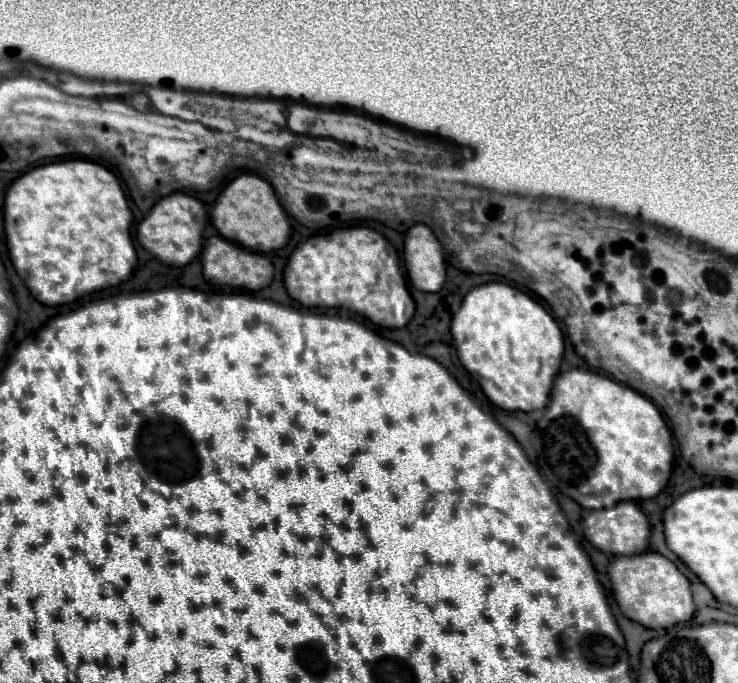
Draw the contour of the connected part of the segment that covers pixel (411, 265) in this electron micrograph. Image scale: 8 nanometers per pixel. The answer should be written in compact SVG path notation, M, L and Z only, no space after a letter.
M415 224L405 236L405 268L411 284L423 292L439 292L445 282L441 244L425 224Z

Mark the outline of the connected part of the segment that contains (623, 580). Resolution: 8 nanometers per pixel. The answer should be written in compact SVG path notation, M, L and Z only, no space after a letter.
M659 552L613 558L609 564L609 580L621 612L629 620L639 622L645 628L671 628L679 622L687 622L693 618L695 604L689 580L671 560L667 560Z

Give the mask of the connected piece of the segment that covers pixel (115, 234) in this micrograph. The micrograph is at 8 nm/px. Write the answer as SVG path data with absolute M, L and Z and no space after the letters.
M63 160L37 166L19 176L5 194L5 236L11 262L31 294L45 306L69 304L85 294L125 282L137 262L129 224L131 210L119 180L101 164L89 160Z

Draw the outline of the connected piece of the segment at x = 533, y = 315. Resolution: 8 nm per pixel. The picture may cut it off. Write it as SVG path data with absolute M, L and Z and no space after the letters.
M503 282L481 284L463 298L463 304L451 322L451 334L461 364L481 384L485 396L495 406L503 410L523 410L523 412L545 408L553 378L559 372L559 362L563 356L563 336L557 322L549 316L549 312L541 304L537 304L533 298L529 298L527 294L509 284Z

